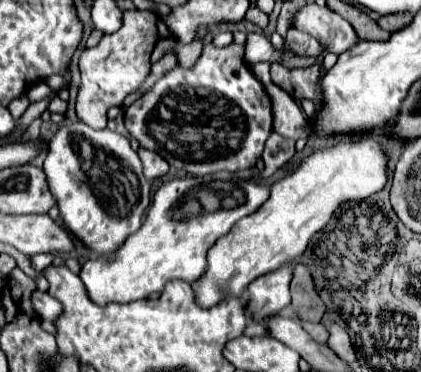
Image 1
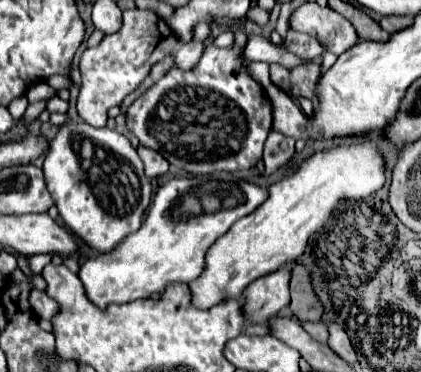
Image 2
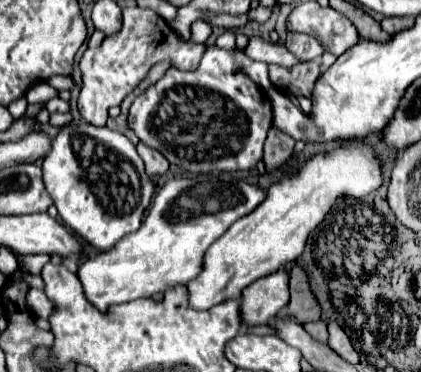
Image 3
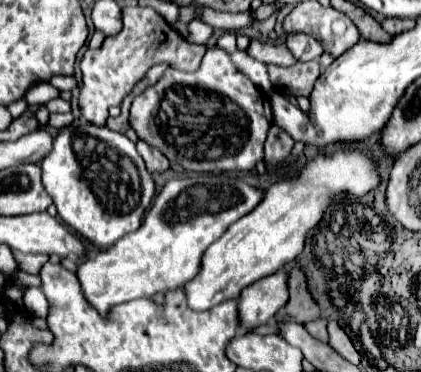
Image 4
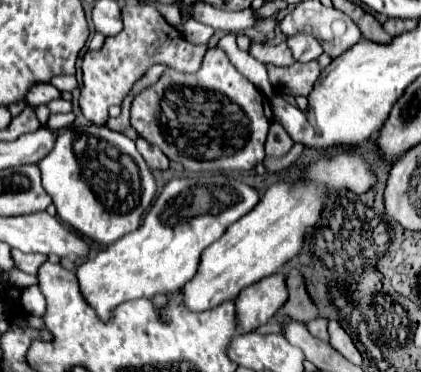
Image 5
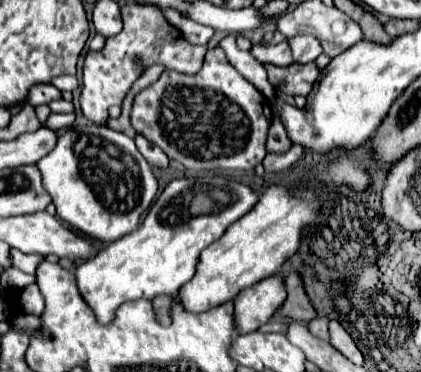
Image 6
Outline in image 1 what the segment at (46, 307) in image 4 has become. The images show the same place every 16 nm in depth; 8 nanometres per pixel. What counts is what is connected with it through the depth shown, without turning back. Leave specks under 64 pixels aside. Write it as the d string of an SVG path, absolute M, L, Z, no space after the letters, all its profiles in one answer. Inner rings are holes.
M34 292L32 302L34 302L36 312L38 312L44 320L50 320L50 322L54 322L56 316L60 316L60 312L64 310L64 308L56 302L56 298L50 296L48 292Z

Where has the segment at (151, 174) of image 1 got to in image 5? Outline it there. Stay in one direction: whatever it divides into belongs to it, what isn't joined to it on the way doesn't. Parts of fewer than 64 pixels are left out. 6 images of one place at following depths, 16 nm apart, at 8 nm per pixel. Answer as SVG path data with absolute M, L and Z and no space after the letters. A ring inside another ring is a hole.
M138 138L136 140L136 148L138 152L144 156L148 168L154 172L154 170L166 170L168 168L168 158L164 156L164 152L160 152L160 148L154 148L150 146L146 140Z

